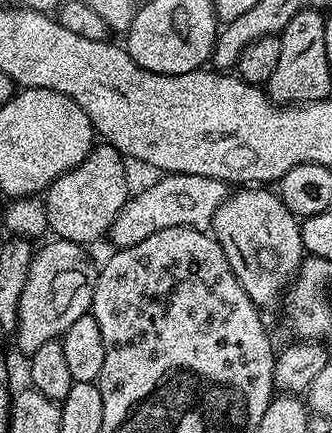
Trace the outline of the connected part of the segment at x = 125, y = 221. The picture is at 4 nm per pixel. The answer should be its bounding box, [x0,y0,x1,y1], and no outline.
[108,173,228,249]

